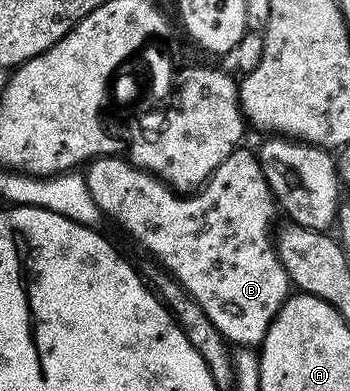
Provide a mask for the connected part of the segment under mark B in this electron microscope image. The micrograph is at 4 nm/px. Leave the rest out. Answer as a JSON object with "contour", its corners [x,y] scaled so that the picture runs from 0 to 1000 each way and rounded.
{"contour":[[[703,381],[666,389],[654,402],[643,402],[643,412],[631,412],[631,422],[620,422],[620,432],[591,455],[589,468],[577,478],[566,481],[554,494],[534,494],[546,499],[509,499],[514,491],[503,481],[486,478],[483,471],[434,448],[429,437],[406,437],[406,432],[386,425],[383,417],[366,412],[360,404],[351,404],[354,409],[340,404],[329,396],[300,396],[263,407],[257,417],[246,419],[243,445],[249,471],[254,473],[254,494],[266,494],[266,514],[277,514],[286,542],[297,552],[320,550],[431,650],[423,655],[451,673],[469,693],[480,693],[557,762],[563,780],[574,780],[574,790],[586,790],[597,821],[609,821],[609,831],[620,831],[620,841],[649,864],[654,880],[680,882],[694,893],[737,890],[751,875],[769,831],[783,821],[786,803],[797,798],[803,780],[837,744],[834,719],[786,645],[780,583],[789,578],[786,550],[791,552],[791,522],[786,517],[786,499],[769,478],[769,463],[757,463],[757,442],[740,419],[737,394],[726,384],[703,386]]]}

